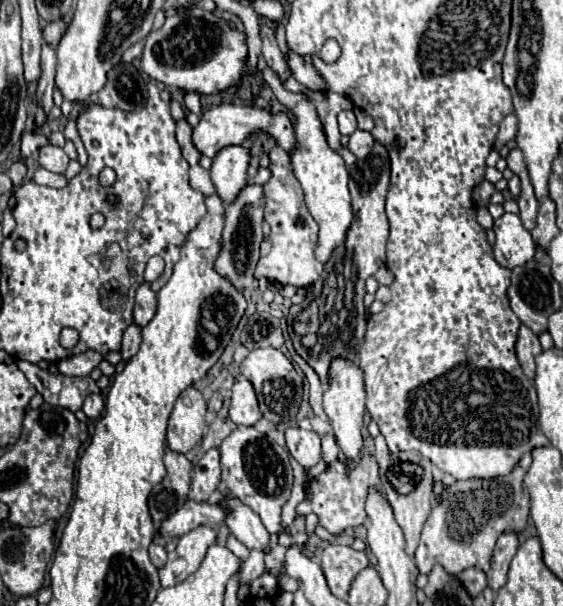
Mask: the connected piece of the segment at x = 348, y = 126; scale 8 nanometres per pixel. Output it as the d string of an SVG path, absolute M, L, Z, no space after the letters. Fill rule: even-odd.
M343 110L343 112L339 112L339 116L337 116L337 120L339 120L339 130L341 130L341 134L353 134L355 130L357 130L357 122L355 122L355 114L353 114L353 110Z

